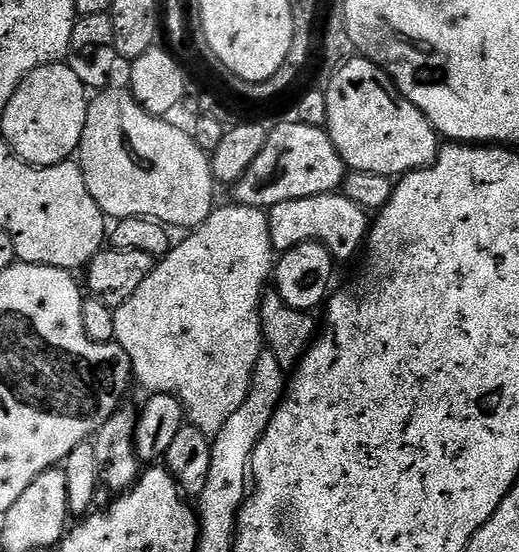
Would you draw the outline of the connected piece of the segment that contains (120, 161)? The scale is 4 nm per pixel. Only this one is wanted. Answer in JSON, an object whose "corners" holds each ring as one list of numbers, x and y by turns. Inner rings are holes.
{"corners":[[110,92,95,96,98,98,87,104,86,122,82,124,76,164,82,171,88,195,107,218,147,217,149,221,157,221,159,225,165,225,171,230,193,231,216,208,216,182,214,173,210,170,209,156,194,142,193,136,187,130,185,133,184,130,169,125,169,120,146,112,129,96,117,97]]}

